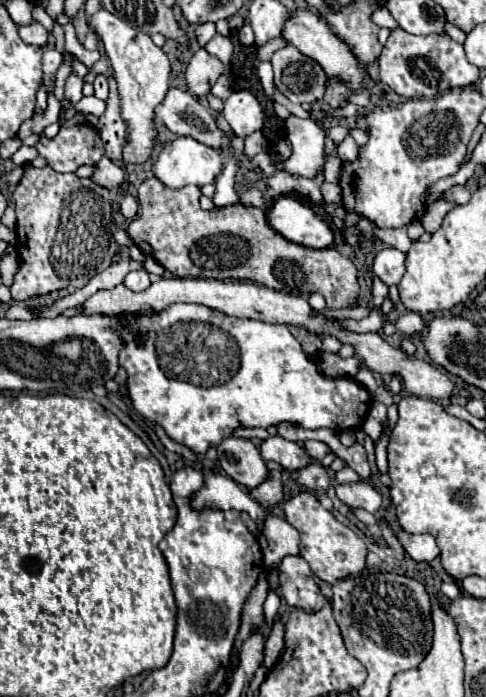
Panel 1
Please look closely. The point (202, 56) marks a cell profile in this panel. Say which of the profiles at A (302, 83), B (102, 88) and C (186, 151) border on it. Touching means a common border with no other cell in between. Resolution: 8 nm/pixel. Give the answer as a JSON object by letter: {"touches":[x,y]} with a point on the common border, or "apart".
{"A":"apart","B":"apart","C":"apart"}

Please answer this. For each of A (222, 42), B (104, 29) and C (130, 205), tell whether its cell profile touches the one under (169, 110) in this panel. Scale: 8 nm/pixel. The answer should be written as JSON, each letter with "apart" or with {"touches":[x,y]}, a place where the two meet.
{"A":"apart","B":{"touches":[160,103]},"C":"apart"}

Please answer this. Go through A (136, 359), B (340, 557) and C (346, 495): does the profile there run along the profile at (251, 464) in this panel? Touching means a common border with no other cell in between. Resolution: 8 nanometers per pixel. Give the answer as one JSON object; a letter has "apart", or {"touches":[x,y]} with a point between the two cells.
{"A":{"touches":[221,440]},"B":"apart","C":"apart"}

